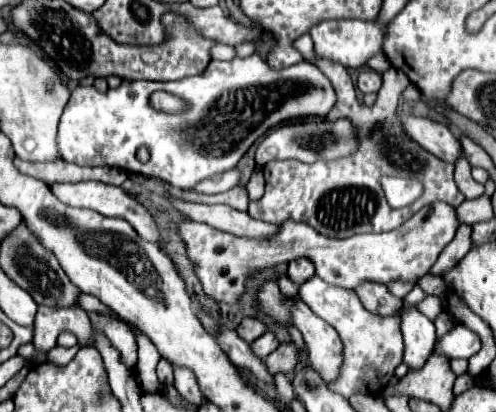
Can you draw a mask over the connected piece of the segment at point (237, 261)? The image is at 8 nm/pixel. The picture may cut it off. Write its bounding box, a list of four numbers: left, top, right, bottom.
[177,202,459,304]

